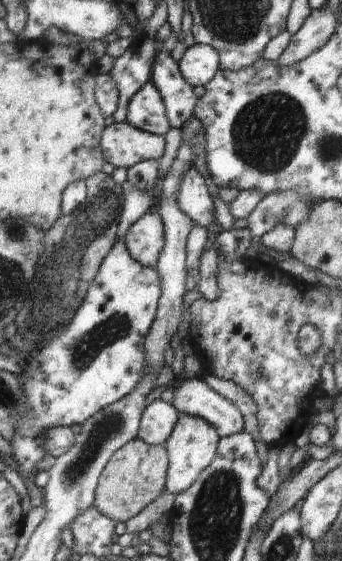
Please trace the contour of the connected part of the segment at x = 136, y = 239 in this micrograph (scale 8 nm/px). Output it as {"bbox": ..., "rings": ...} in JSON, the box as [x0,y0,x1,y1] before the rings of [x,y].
{"bbox":[124,209,164,267],"rings":[[[155,209],[134,222],[124,238],[130,255],[142,266],[155,267],[164,247],[164,226]]]}

